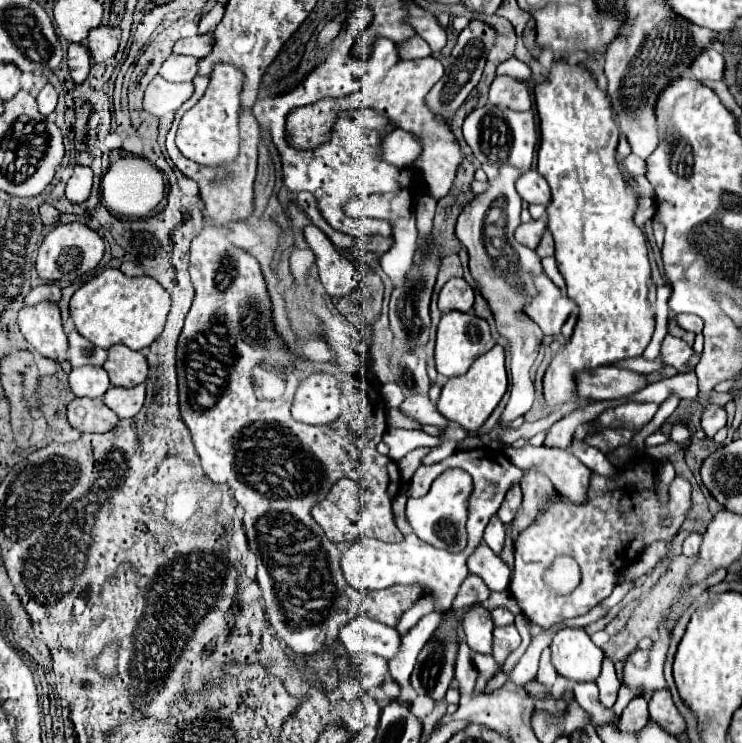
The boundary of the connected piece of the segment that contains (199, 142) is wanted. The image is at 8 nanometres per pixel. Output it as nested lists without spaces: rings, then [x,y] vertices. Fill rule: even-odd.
[[[219,64],[213,68],[209,88],[205,96],[185,112],[179,130],[177,146],[179,150],[197,164],[227,164],[237,156],[239,150],[239,92],[243,88],[243,74],[235,66]]]

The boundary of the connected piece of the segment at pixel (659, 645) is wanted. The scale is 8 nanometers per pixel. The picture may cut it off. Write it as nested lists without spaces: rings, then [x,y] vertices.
[[[671,608],[663,612],[663,620],[657,626],[657,636],[653,640],[653,646],[649,650],[637,648],[627,660],[623,668],[623,678],[621,686],[627,686],[633,690],[637,696],[641,696],[645,690],[659,690],[665,688],[665,678],[663,678],[663,664],[665,656],[669,650],[671,642],[671,630],[675,628],[679,616],[671,626],[667,626],[667,620],[671,616]]]

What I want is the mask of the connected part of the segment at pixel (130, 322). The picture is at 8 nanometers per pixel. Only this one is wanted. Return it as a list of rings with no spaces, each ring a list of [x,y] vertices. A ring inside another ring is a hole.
[[[105,270],[73,294],[69,310],[73,314],[77,332],[83,338],[87,338],[89,342],[93,342],[95,346],[109,350],[115,344],[125,344],[131,350],[143,350],[145,346],[151,346],[151,342],[161,334],[161,330],[165,326],[165,318],[169,314],[169,306],[171,306],[169,292],[157,280],[153,280],[149,276],[129,278],[121,270]]]

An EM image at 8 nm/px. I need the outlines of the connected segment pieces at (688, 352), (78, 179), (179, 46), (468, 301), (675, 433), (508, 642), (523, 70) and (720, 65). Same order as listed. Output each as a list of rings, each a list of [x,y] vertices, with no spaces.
[[[667,334],[667,336],[663,338],[659,358],[661,358],[663,362],[667,362],[669,366],[677,368],[679,372],[689,372],[689,370],[693,370],[693,368],[687,368],[687,360],[689,360],[691,356],[693,356],[693,348],[691,348],[687,342],[683,342],[681,338],[675,338],[675,336],[671,336],[671,334]]]
[[[75,166],[73,176],[67,182],[65,196],[73,204],[83,204],[89,194],[91,194],[91,184],[93,184],[93,172],[89,166]]]
[[[211,32],[207,34],[197,34],[193,38],[187,40],[179,40],[175,44],[175,54],[189,54],[189,56],[197,56],[197,58],[205,58],[215,44],[215,36]]]
[[[451,278],[439,292],[439,310],[469,312],[473,306],[473,288],[463,278]]]
[[[681,420],[673,422],[673,426],[671,426],[671,438],[677,440],[677,442],[683,442],[687,436],[691,436],[689,426],[685,422],[681,422]]]
[[[515,624],[501,626],[493,630],[493,658],[503,664],[505,658],[521,644],[521,636],[515,628]]]
[[[509,58],[497,66],[497,76],[511,76],[515,80],[527,82],[531,78],[531,68],[517,58]]]
[[[707,46],[701,50],[701,54],[691,62],[691,76],[697,80],[721,80],[725,70],[723,56],[713,50],[713,46]]]

